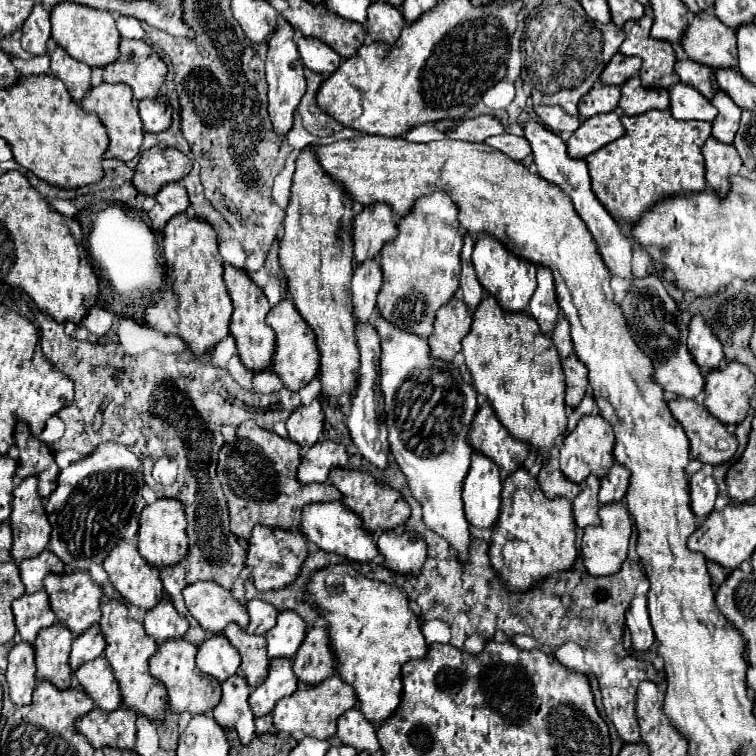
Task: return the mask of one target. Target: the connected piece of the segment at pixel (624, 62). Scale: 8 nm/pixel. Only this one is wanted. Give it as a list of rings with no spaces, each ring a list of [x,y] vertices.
[[[616,54],[608,66],[604,68],[602,72],[602,82],[604,84],[616,84],[616,86],[622,86],[628,78],[636,76],[640,72],[640,66],[642,66],[642,60],[636,58],[636,56],[624,56],[624,54]]]

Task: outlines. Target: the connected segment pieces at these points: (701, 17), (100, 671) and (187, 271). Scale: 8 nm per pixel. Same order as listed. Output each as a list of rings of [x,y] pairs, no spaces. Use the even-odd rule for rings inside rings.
[[[698,14],[686,28],[682,38],[682,48],[690,60],[702,62],[714,70],[718,68],[738,68],[736,66],[736,32],[728,30],[714,14]]]
[[[98,656],[96,660],[82,664],[76,672],[76,678],[80,686],[90,694],[94,704],[104,712],[112,712],[122,704],[120,686],[104,656]]]
[[[176,214],[164,228],[164,258],[170,263],[168,281],[160,298],[146,304],[144,320],[160,334],[182,338],[196,356],[202,356],[230,334],[232,316],[232,300],[222,280],[222,256],[218,254],[214,228],[202,218]]]

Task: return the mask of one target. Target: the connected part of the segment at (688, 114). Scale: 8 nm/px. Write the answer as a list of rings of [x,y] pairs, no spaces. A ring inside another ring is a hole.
[[[686,84],[670,86],[670,112],[676,120],[704,120],[714,122],[718,110],[696,88]]]

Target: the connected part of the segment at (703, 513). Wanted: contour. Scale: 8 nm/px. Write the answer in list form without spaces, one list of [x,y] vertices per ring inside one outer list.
[[[696,472],[690,476],[690,506],[692,512],[700,518],[706,518],[714,510],[718,488],[712,476]]]

